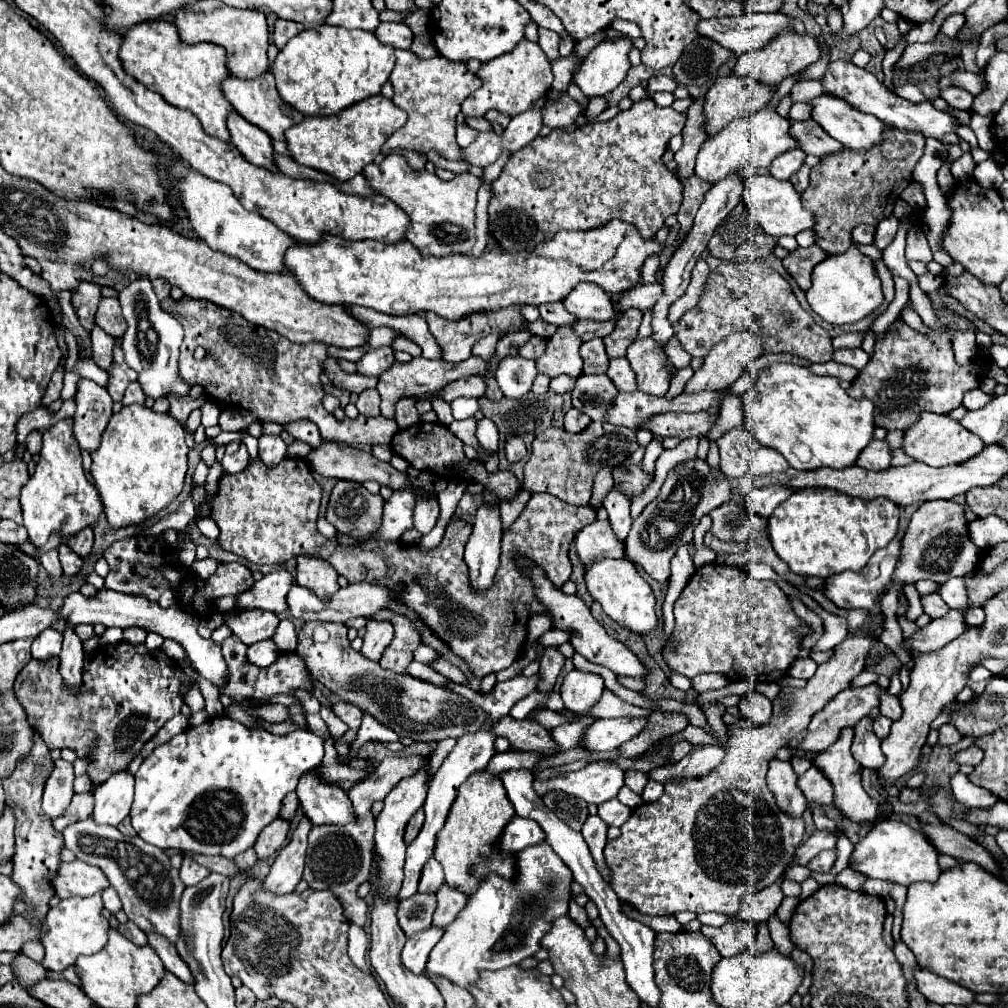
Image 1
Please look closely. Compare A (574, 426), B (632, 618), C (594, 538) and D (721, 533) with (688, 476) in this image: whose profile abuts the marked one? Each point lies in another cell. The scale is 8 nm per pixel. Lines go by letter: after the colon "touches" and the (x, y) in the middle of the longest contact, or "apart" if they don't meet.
A: apart
B: touches (629, 560)
C: touches (623, 549)
D: touches (720, 505)

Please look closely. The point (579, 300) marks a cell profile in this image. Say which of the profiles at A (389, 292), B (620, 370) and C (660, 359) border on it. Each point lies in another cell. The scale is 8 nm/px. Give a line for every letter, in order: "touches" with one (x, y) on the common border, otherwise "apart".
A: touches (591, 283)
B: apart
C: apart

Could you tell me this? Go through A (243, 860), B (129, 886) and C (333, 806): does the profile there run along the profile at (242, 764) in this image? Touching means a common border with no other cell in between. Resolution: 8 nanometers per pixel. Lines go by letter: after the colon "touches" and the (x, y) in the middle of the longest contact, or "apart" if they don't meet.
A: touches (243, 852)
B: touches (149, 842)
C: touches (301, 776)

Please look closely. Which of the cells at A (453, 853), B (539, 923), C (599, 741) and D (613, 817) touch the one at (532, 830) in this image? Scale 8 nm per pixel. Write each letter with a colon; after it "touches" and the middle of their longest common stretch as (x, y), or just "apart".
A: touches (500, 837)
B: touches (530, 846)
C: apart
D: apart

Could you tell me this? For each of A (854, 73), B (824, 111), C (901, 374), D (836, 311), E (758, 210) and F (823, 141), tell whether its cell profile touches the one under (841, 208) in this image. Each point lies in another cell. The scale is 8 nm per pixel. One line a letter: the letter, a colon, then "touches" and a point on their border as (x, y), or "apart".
A: touches (911, 131)
B: touches (872, 147)
C: apart
D: touches (841, 252)
E: touches (807, 209)
F: touches (833, 153)

